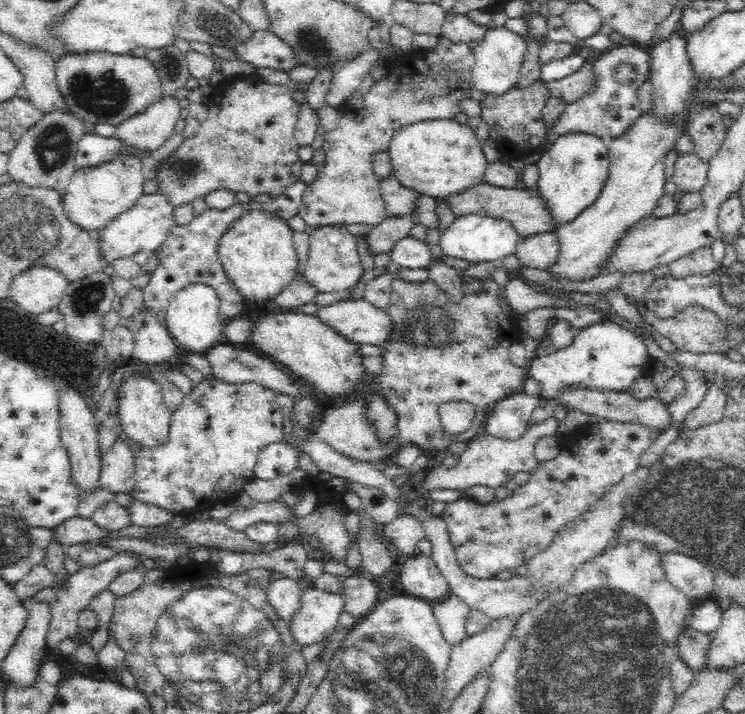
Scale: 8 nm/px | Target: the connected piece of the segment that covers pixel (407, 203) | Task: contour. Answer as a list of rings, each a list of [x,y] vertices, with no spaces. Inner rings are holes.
[[[393,176],[380,180],[380,190],[385,204],[386,218],[415,213],[416,200],[420,198],[420,193],[400,185]]]

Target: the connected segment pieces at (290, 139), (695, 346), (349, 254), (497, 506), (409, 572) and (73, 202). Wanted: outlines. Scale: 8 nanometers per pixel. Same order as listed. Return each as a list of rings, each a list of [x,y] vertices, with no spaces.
[[[263,81],[258,82],[258,84],[239,84],[233,88],[224,88],[224,86],[222,86],[222,88],[218,88],[218,90],[214,92],[214,96],[209,97],[207,105],[209,108],[209,116],[199,123],[199,128],[195,135],[192,138],[184,139],[179,147],[174,149],[171,155],[161,162],[161,167],[157,170],[157,174],[153,173],[153,175],[149,175],[153,178],[157,176],[157,190],[165,194],[174,206],[180,206],[180,204],[186,204],[186,202],[193,202],[194,198],[205,196],[205,194],[220,188],[226,188],[232,192],[246,192],[250,197],[256,196],[257,194],[268,193],[272,198],[278,196],[280,192],[284,192],[290,184],[301,179],[303,163],[300,161],[300,157],[297,153],[300,146],[298,146],[298,142],[296,142],[294,138],[295,124],[299,117],[301,103],[294,100],[292,90],[285,85],[267,84]]]
[[[638,301],[635,305],[638,309],[638,314],[642,316],[644,322],[646,322],[648,326],[652,326],[658,334],[662,334],[662,336],[669,338],[679,350],[696,354],[725,354],[727,344],[726,338],[728,338],[729,333],[728,327],[725,327],[724,322],[720,321],[720,317],[718,317],[714,311],[706,309],[703,306],[691,304],[682,312],[678,312],[676,317],[662,319],[656,317],[651,311],[648,311],[644,302]]]
[[[344,225],[321,226],[316,227],[314,231],[310,231],[309,250],[307,251],[306,266],[303,273],[305,279],[310,284],[313,284],[318,289],[318,292],[348,291],[354,288],[363,274],[356,243],[356,236],[348,232]]]
[[[602,420],[595,425],[582,425],[561,438],[557,456],[542,462],[541,468],[532,471],[529,479],[505,499],[494,499],[485,505],[466,498],[446,503],[440,517],[446,522],[461,570],[471,578],[492,579],[505,569],[514,572],[536,554],[548,550],[570,522],[586,514],[622,477],[638,470],[640,452],[658,435],[658,431],[632,423]]]
[[[416,555],[397,568],[405,594],[426,602],[440,602],[452,593],[431,557]]]
[[[116,157],[114,162],[102,164],[100,167],[77,169],[70,183],[64,190],[62,208],[71,223],[84,232],[97,230],[100,232],[119,214],[130,210],[143,195],[142,188],[148,177],[142,162],[136,157]]]

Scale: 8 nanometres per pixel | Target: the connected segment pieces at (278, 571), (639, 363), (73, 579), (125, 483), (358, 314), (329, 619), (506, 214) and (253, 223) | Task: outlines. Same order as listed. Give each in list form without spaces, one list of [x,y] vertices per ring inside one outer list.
[[[303,542],[289,543],[270,553],[242,553],[242,564],[237,575],[246,574],[252,568],[264,568],[275,572],[275,575],[300,581],[308,556]]]
[[[607,321],[580,330],[566,348],[549,355],[537,355],[528,362],[526,375],[540,383],[540,397],[547,401],[558,398],[566,389],[628,393],[634,380],[650,368],[651,359],[637,332]]]
[[[124,550],[115,552],[110,559],[96,564],[96,566],[81,567],[75,574],[70,575],[66,586],[57,590],[57,599],[51,603],[51,621],[46,634],[46,645],[48,649],[58,647],[60,642],[76,635],[79,629],[78,612],[90,606],[91,600],[100,592],[106,591],[109,585],[119,576],[136,570],[140,566],[140,560],[136,558],[134,552]]]
[[[119,436],[114,440],[112,448],[101,456],[101,478],[99,488],[109,490],[112,494],[124,493],[129,494],[135,486],[135,466],[132,450],[130,449],[131,440],[125,436]]]
[[[363,297],[334,302],[318,308],[316,318],[348,342],[379,345],[390,334],[390,318]]]
[[[316,587],[302,588],[298,610],[290,616],[288,629],[300,647],[322,640],[336,624],[344,610],[344,599],[336,593],[322,591]]]
[[[483,182],[467,188],[464,192],[450,195],[444,201],[449,205],[455,217],[473,212],[474,214],[489,215],[492,218],[507,220],[516,229],[520,238],[555,231],[560,226],[557,224],[556,218],[553,218],[548,202],[541,197],[537,189],[517,190],[516,187],[506,189]]]
[[[264,211],[244,214],[219,240],[219,259],[226,276],[245,300],[264,302],[279,295],[297,276],[298,255],[293,245],[293,230],[284,219]]]

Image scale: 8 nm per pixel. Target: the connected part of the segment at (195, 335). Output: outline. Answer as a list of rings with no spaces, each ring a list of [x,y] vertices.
[[[196,283],[185,286],[172,296],[164,325],[168,329],[168,333],[170,333],[172,339],[182,346],[182,350],[196,352],[196,354],[206,354],[216,345],[227,343],[226,339],[222,338],[225,327],[220,322],[216,291],[208,285]]]

